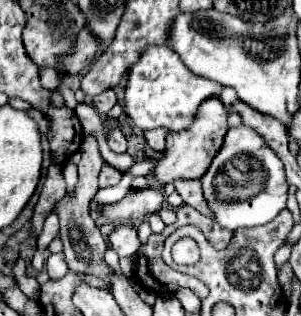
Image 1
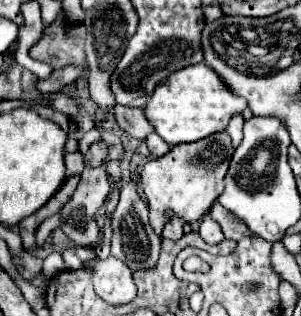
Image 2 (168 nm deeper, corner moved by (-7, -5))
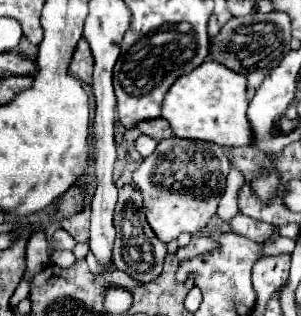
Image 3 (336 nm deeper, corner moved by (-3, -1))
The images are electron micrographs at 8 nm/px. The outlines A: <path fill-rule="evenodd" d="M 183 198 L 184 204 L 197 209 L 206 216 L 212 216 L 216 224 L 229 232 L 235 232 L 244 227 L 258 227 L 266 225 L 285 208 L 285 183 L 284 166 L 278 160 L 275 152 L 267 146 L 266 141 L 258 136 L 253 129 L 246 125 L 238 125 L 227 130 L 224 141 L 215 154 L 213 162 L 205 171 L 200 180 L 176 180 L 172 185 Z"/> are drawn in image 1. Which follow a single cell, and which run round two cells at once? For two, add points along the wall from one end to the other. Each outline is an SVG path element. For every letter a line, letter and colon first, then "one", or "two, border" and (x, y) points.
A: two, border (200, 180), (202, 194), (212, 215)

